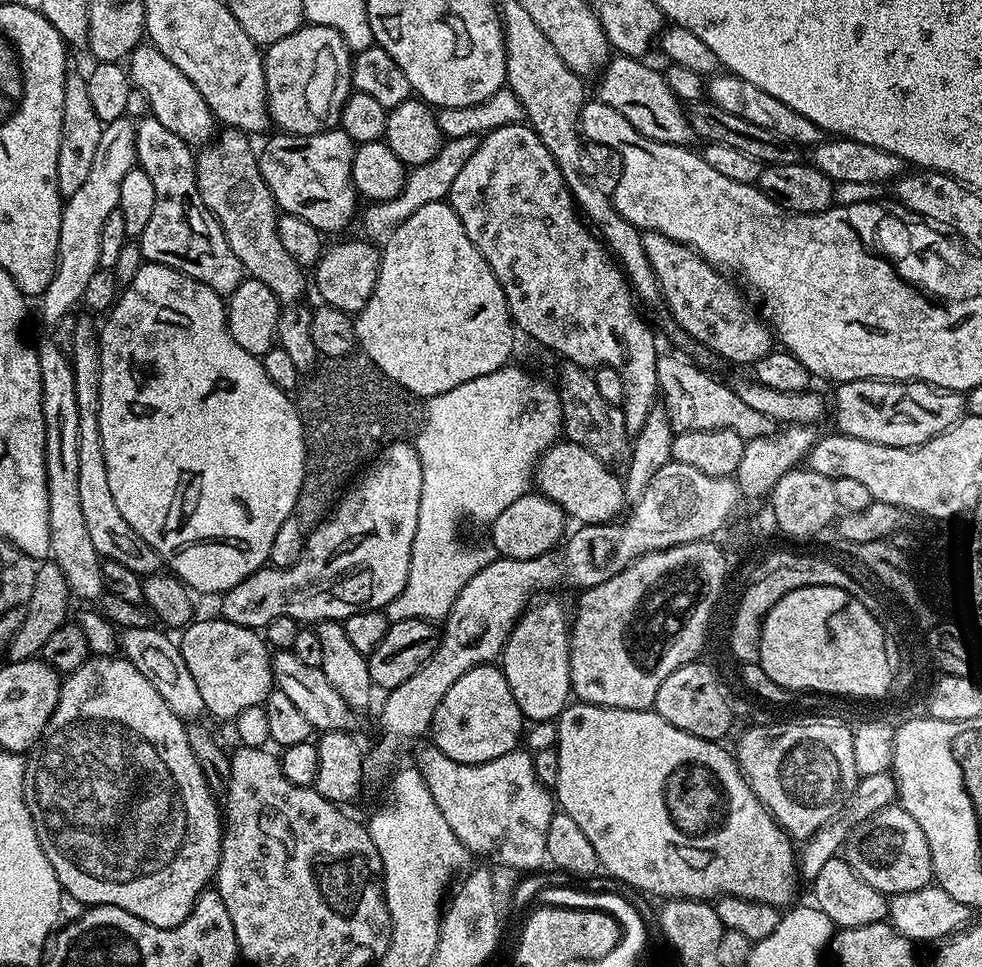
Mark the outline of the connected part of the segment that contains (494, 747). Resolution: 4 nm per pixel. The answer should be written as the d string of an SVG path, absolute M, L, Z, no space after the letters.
M495 663L479 664L466 670L466 674L446 690L432 719L430 740L454 762L481 764L513 751L519 740L521 743L525 724L514 694L510 694L510 682L506 682L503 667Z

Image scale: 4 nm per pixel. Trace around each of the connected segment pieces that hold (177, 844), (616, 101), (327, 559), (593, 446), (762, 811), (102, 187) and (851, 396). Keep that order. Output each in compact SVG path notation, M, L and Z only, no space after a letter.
M116 654L92 656L81 668L63 677L58 706L50 718L48 731L40 737L39 744L32 749L24 765L24 801L36 827L38 842L42 842L46 858L50 858L50 866L54 866L54 874L61 889L74 894L85 906L118 906L142 918L142 922L150 922L150 926L173 928L192 913L194 902L213 883L216 867L220 865L222 808L216 805L219 804L217 797L206 786L206 778L194 758L194 750L190 750L185 721L176 716L174 710L166 706L166 702L162 702L162 694L150 686L150 678L146 678L131 662Z
M613 55L599 73L600 92L598 92L598 98L603 104L610 106L610 110L618 110L618 114L622 114L622 118L626 118L626 122L630 122L630 126L634 126L634 130L641 132L646 138L657 140L663 144L691 145L693 143L691 140L694 140L694 133L688 121L685 107L670 90L663 71L657 70L655 72L650 65L643 64L644 62L643 59L635 56Z
M407 439L395 440L393 445L384 451L384 456L380 456L380 464L376 464L376 468L372 468L372 472L368 472L368 476L364 476L360 488L355 488L352 493L343 496L324 521L307 533L304 541L304 553L300 555L298 562L294 562L289 568L265 566L259 568L254 574L242 578L242 582L238 582L238 586L234 586L229 592L225 592L219 597L219 615L238 626L263 630L267 624L274 622L274 618L282 618L283 616L289 616L301 622L319 622L322 620L343 622L347 616L352 616L355 612L374 612L387 609L389 602L398 598L402 586L406 586L406 578L410 570L410 550L414 546L414 530L418 530L418 502L422 502L422 462L416 453L416 445Z
M561 363L560 373L554 379L554 387L560 394L562 406L562 432L571 443L582 446L594 454L613 470L624 470L628 467L628 459L632 457L630 433L624 425L623 407L606 402L596 385L595 375L589 369L580 368L576 364Z
M583 702L569 703L556 720L558 738L556 753L558 754L558 782L554 789L554 800L559 811L570 814L574 822L582 829L582 834L590 838L590 846L594 846L594 854L598 854L600 868L608 871L616 880L637 888L640 892L649 892L659 898L683 898L685 900L706 900L721 896L737 896L747 900L757 900L763 904L773 904L783 909L791 905L796 896L796 880L798 881L798 852L789 836L774 817L768 813L762 801L754 794L748 779L740 772L740 765L731 751L723 747L723 743L715 740L703 740L694 734L686 734L686 730L678 730L678 726L670 726L666 718L662 718L654 710L626 710L625 708L607 708L597 704Z
M125 118L103 125L98 151L95 152L86 182L62 204L56 273L54 278L50 278L50 286L46 286L43 296L38 300L40 316L48 326L55 326L60 318L74 312L75 304L79 305L84 299L90 277L101 271L98 245L102 239L102 226L106 226L106 218L110 218L110 214L117 211L122 178L134 167L137 167L135 123Z
M851 380L845 384L836 384L834 390L836 397L830 400L830 412L836 415L835 431L845 436L862 438L866 442L878 442L882 446L918 446L957 424L966 412L965 397L961 393L952 392L949 388L936 388L932 384L902 380Z

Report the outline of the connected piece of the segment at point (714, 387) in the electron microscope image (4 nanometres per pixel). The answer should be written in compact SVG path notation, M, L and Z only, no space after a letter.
M657 355L658 396L673 433L690 430L734 430L744 441L759 436L768 436L774 431L774 422L766 414L758 414L742 398L738 398L735 387L723 384L712 376L707 376L696 364L683 360L680 356Z

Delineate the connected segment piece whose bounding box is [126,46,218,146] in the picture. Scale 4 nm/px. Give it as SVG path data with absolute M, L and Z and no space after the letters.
M141 46L132 51L126 64L135 91L144 92L152 107L149 108L150 115L158 118L158 122L162 122L166 130L178 134L178 138L182 138L190 146L203 146L213 139L218 128L216 117L206 106L202 94L198 94L194 82L190 82L190 78L186 78L186 74L182 74L182 70L178 70L178 66L170 62L170 58L166 58L166 54L151 46Z

